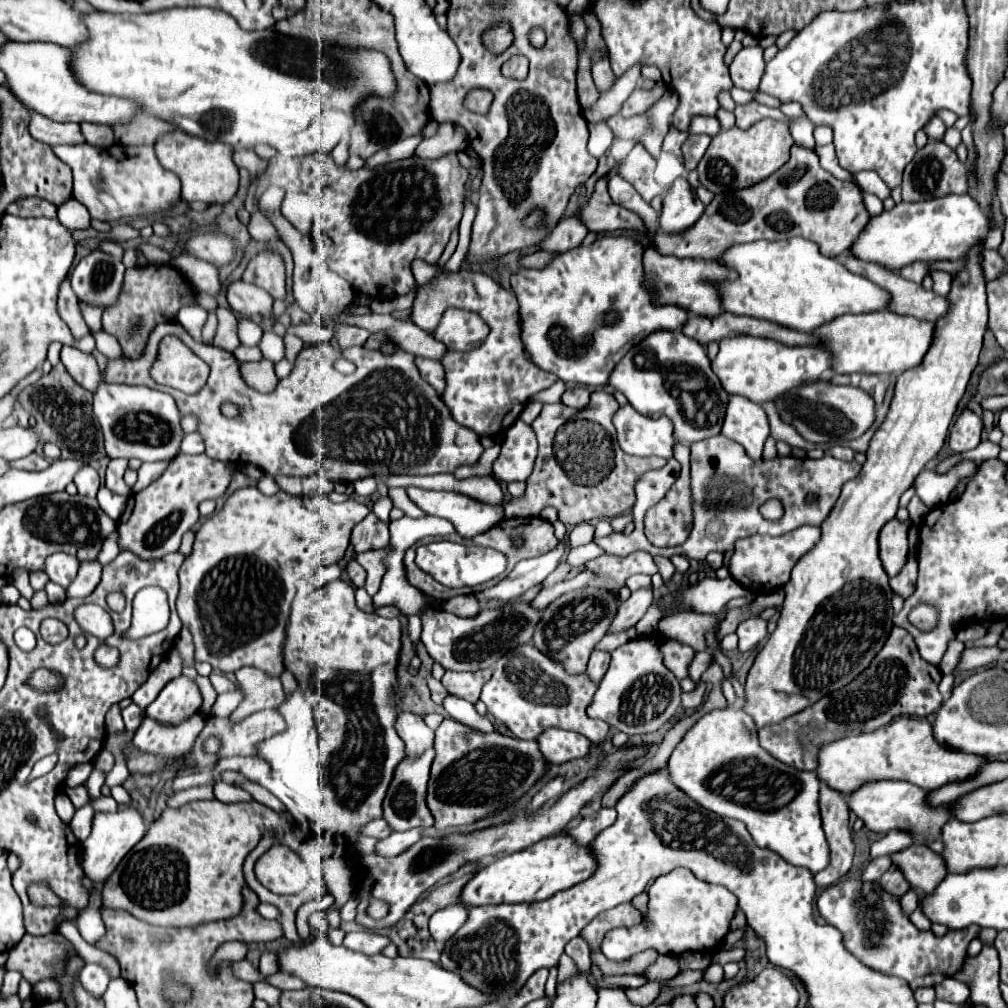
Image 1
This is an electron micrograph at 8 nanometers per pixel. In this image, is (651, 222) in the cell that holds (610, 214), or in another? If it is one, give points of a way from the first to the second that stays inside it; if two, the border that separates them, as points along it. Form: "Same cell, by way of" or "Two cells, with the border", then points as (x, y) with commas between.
Two cells, with the border (610, 177), (607, 190), (612, 201), (630, 211), (636, 212), (640, 219), (643, 219), (644, 225), (647, 227), (647, 235)

